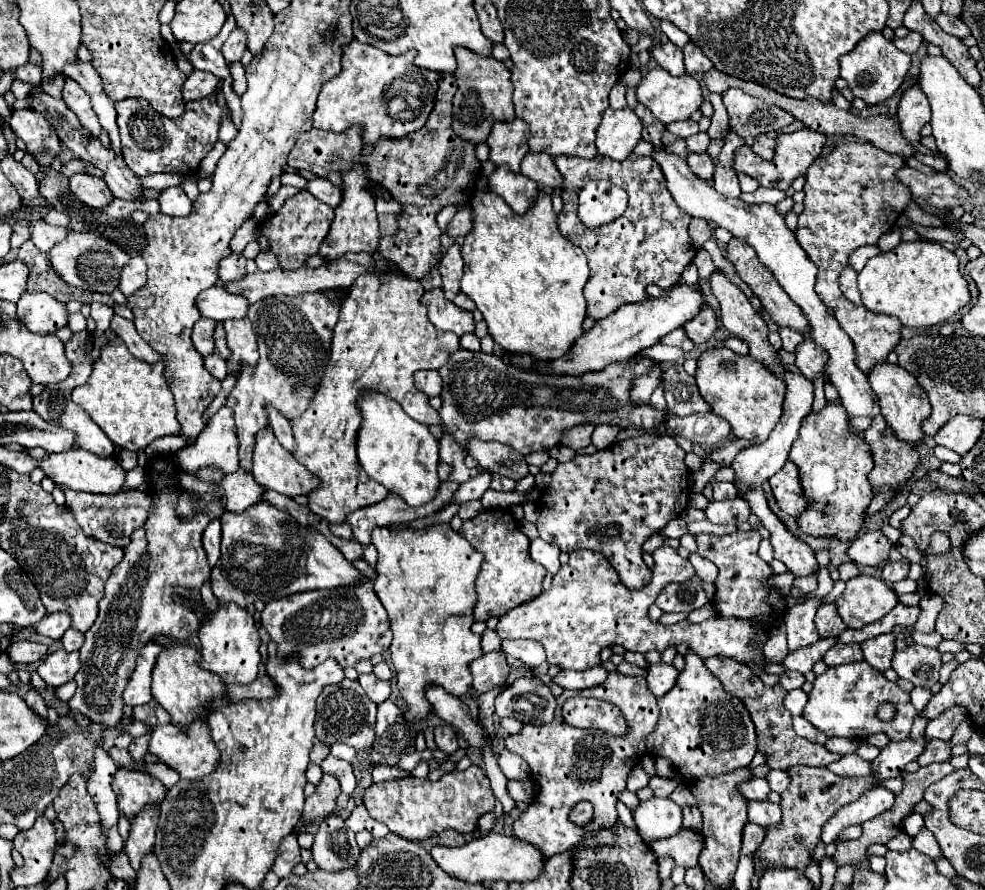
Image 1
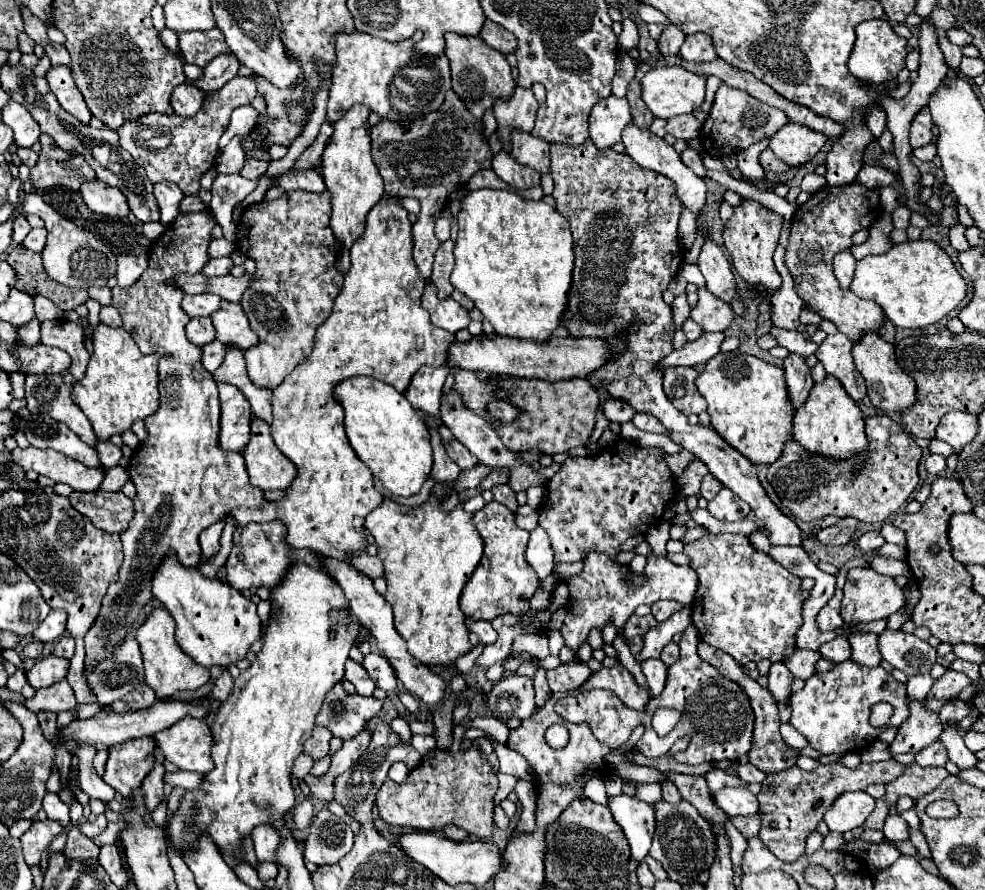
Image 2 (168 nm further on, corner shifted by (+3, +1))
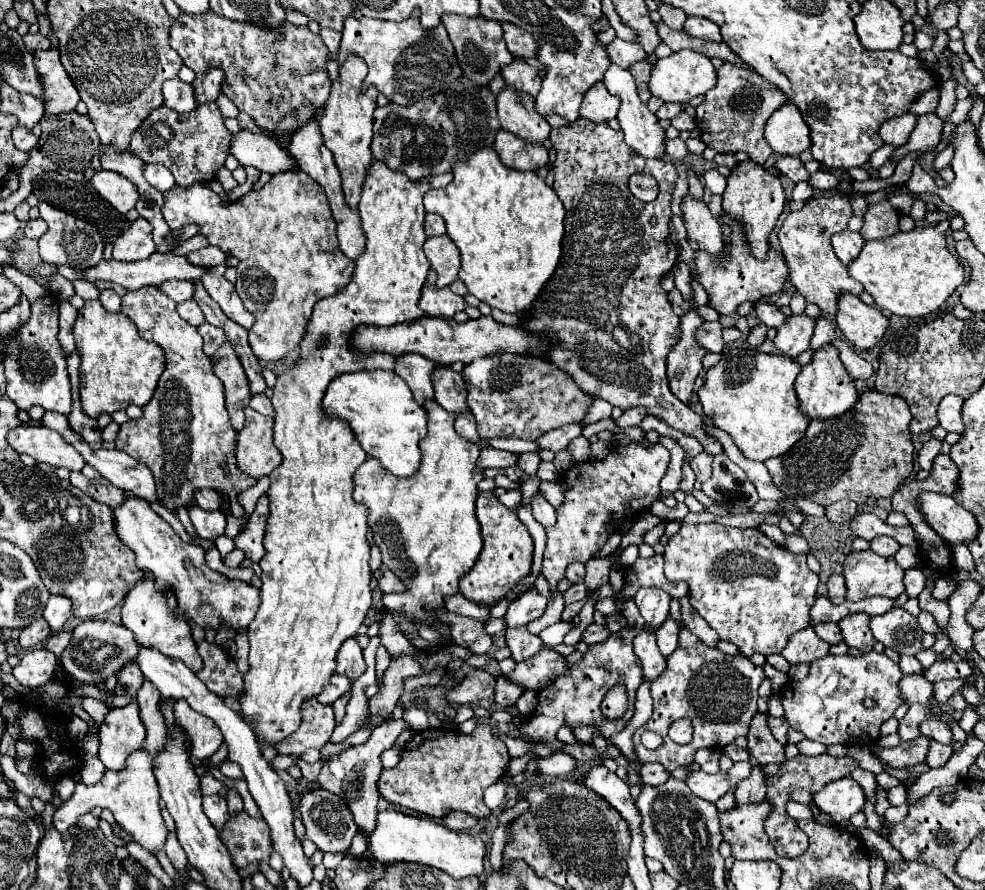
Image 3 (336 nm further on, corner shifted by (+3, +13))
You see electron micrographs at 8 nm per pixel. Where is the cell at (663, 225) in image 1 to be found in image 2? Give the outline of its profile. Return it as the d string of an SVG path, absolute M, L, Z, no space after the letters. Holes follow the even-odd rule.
M590 140L578 148L552 144L550 162L550 176L556 184L552 192L556 212L570 222L576 252L576 268L562 326L570 330L570 336L594 334L610 338L620 330L628 332L626 352L612 358L588 376L588 380L592 384L602 382L612 398L626 400L636 412L654 414L670 430L676 444L690 450L708 466L712 476L750 504L772 544L800 546L800 528L768 498L756 476L756 466L736 448L728 446L714 428L690 426L688 418L670 404L662 390L662 372L656 368L656 360L672 352L666 332L674 328L672 312L662 300L662 292L678 274L684 260L684 250L678 242L678 220L684 208L674 194L674 184L658 172L640 168L628 154L618 154L610 148L598 150Z

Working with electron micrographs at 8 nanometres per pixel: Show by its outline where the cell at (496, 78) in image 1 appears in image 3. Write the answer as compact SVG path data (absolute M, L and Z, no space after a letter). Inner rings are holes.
M444 14L442 22L450 34L450 40L456 48L456 58L460 62L460 68L466 78L470 78L478 86L488 86L488 82L494 78L494 74L514 60L514 56L508 52L504 38L502 38L502 26L494 20L488 20L484 16L458 16L458 14Z

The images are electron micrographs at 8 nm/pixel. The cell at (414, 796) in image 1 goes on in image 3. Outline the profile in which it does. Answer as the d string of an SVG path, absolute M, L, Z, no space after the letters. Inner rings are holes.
M478 724L468 736L456 730L428 728L416 732L408 740L400 754L400 762L394 768L382 772L378 790L388 802L416 810L434 820L440 820L454 810L486 818L492 810L484 804L482 792L506 774L508 762L506 744L494 734L490 724Z

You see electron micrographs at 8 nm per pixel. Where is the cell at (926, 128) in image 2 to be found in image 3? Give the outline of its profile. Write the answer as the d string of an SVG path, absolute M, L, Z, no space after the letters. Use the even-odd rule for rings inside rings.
M936 114L918 116L918 124L910 134L908 144L902 148L896 148L890 156L890 162L898 164L908 152L922 152L922 154L932 152L942 138L942 128L944 128L944 122Z

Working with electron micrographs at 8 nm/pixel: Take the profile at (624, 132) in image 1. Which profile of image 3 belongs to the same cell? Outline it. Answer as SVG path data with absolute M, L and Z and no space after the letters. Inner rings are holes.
M596 82L586 94L580 104L580 118L592 120L592 122L608 122L616 118L616 112L620 108L620 100L612 96L602 82Z

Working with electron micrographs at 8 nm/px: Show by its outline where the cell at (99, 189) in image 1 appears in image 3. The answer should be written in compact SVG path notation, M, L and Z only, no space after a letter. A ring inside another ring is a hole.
M98 170L92 178L92 186L98 190L98 194L110 202L120 214L126 214L128 210L132 210L136 206L136 200L140 200L138 196L138 188L124 178L118 172L110 172L110 170Z

